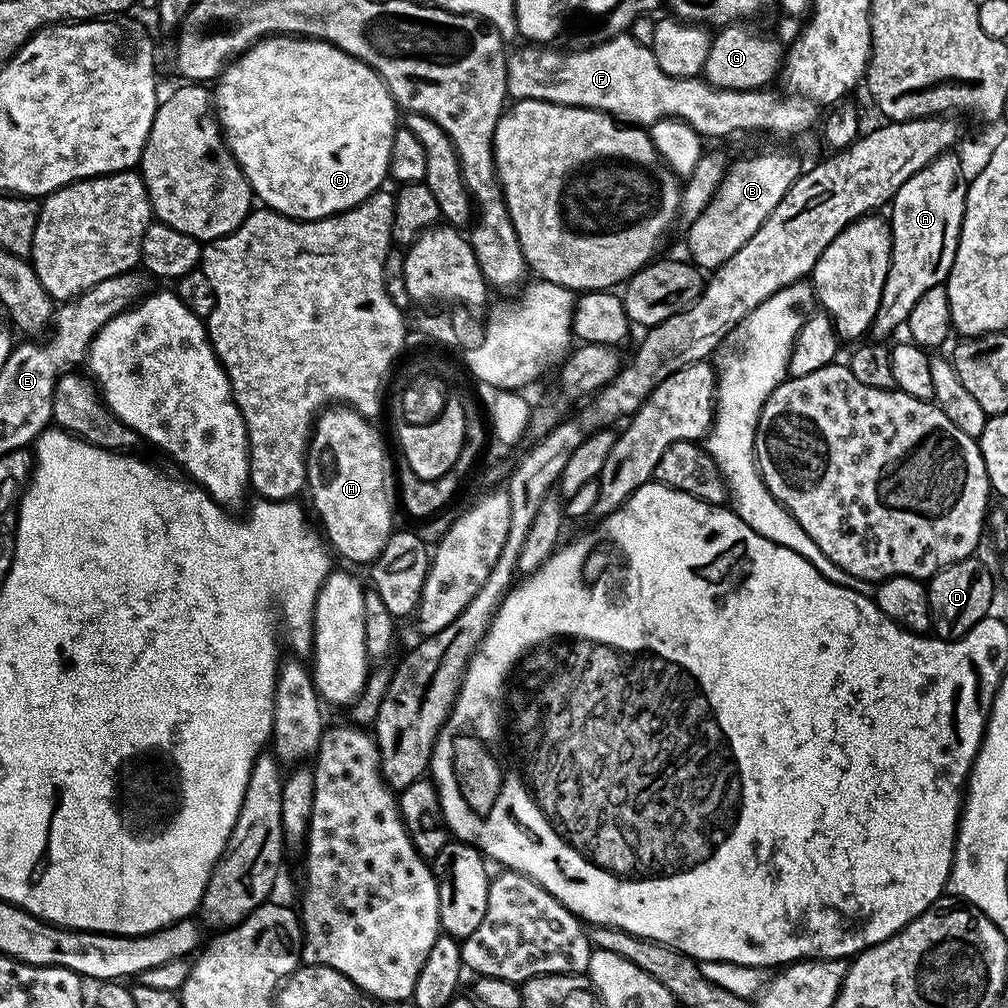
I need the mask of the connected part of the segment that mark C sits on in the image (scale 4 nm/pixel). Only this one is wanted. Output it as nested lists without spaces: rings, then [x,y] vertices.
[[[270,36],[267,40],[260,40],[254,47],[248,48],[241,56],[237,56],[220,73],[214,84],[214,115],[220,121],[224,140],[228,143],[228,148],[238,162],[238,166],[244,171],[255,199],[263,207],[281,212],[284,216],[295,220],[321,220],[327,216],[337,216],[339,212],[358,206],[367,196],[373,196],[375,192],[381,191],[383,184],[380,183],[388,176],[390,146],[398,127],[396,112],[398,113],[396,101],[388,93],[388,88],[380,75],[371,66],[346,54],[342,49],[328,44],[325,40],[310,40],[303,36]]]

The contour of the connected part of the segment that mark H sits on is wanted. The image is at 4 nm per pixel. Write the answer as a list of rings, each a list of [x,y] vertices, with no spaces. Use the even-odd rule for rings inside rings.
[[[329,406],[316,417],[308,445],[307,495],[312,495],[312,504],[324,523],[323,535],[337,557],[345,556],[356,564],[371,565],[392,537],[392,515],[398,512],[398,476],[388,457],[388,448],[367,416],[358,414],[347,406]]]

